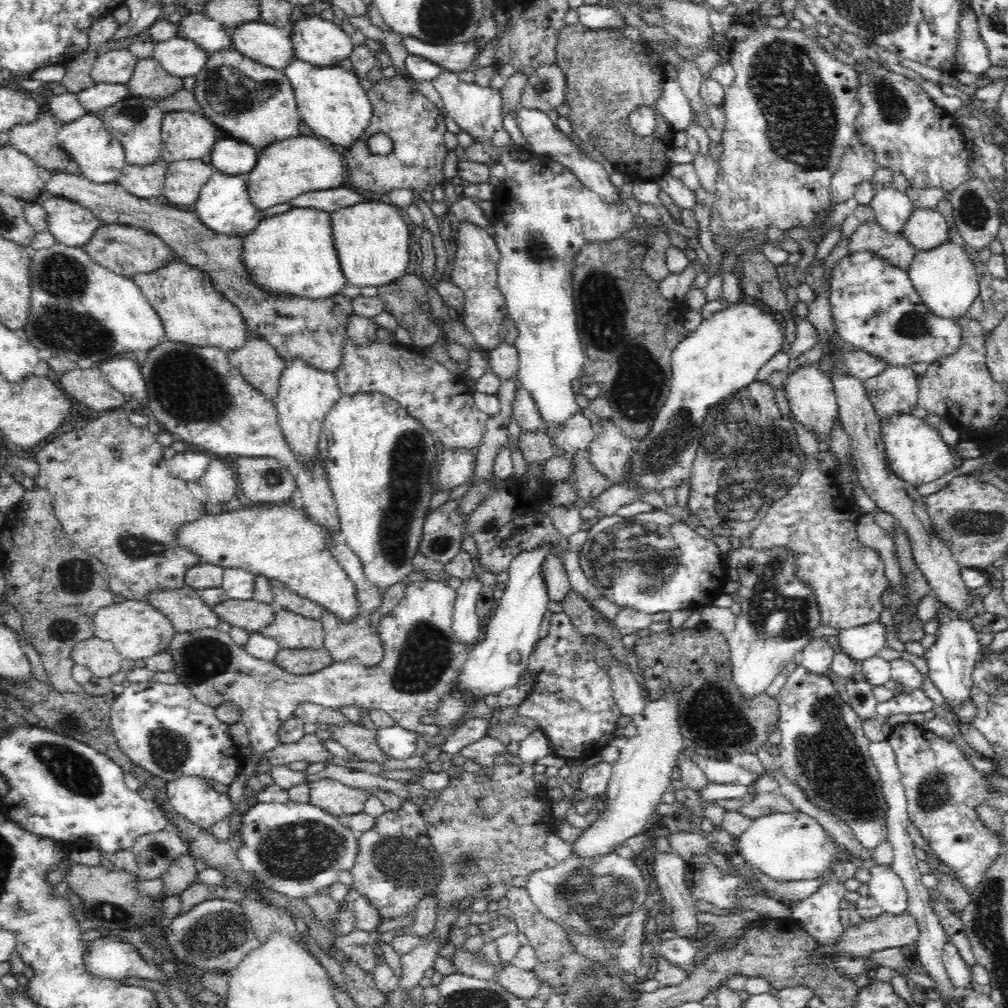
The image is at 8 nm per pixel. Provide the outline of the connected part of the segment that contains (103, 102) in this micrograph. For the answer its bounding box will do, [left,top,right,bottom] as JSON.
[77,83,130,114]

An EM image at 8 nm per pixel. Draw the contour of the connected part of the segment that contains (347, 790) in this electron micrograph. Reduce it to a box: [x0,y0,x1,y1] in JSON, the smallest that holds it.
[309,778,370,817]

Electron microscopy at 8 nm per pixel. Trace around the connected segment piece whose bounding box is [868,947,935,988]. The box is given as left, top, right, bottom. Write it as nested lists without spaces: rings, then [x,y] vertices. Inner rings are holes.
[[[900,947],[885,948],[876,952],[870,952],[868,962],[871,967],[875,966],[890,966],[894,971],[899,972],[901,975],[909,978],[910,981],[923,985],[926,988],[934,988],[935,981],[927,974],[918,974],[912,970],[915,963],[913,958],[906,957],[902,953]]]

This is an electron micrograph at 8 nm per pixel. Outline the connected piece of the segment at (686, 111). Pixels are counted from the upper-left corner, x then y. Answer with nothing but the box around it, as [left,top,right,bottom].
[655,68,692,131]

